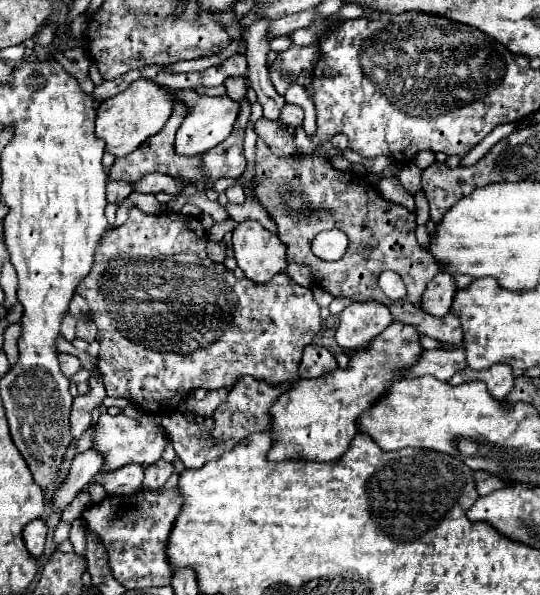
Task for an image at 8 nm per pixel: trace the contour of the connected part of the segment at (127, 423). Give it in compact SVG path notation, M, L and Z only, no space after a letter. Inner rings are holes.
M123 412L115 416L101 414L93 446L105 456L105 466L109 470L117 470L125 464L141 464L143 468L147 468L161 458L167 446L167 434L161 426L161 416L157 414L143 414L141 418L129 418Z

